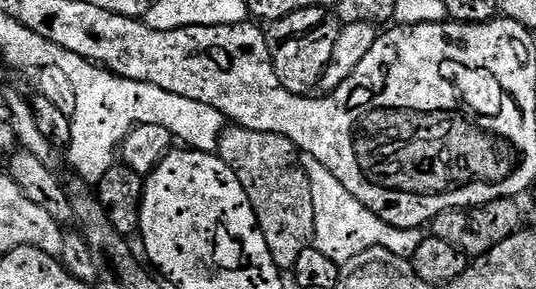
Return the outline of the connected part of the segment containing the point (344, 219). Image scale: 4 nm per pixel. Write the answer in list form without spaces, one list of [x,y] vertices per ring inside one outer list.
[[[333,178],[327,179],[326,188],[338,196],[319,195],[317,197],[312,244],[317,252],[324,254],[332,262],[346,266],[349,260],[354,260],[357,256],[362,255],[365,257],[370,254],[365,254],[365,252],[370,252],[373,248],[383,248],[381,250],[383,253],[392,256],[410,258],[423,247],[421,246],[423,235],[421,231],[394,228],[388,222],[384,222],[372,210],[365,208],[359,200],[352,198],[352,194],[342,192],[340,182],[336,182]]]

